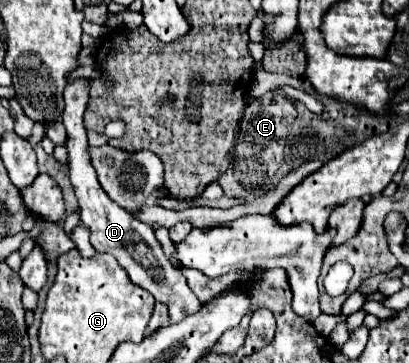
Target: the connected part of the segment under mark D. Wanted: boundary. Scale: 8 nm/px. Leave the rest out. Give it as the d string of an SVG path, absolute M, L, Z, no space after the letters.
M75 79L65 87L65 111L63 111L63 123L67 127L67 149L69 149L67 165L69 165L71 185L81 205L81 223L91 231L91 245L95 251L113 255L135 285L149 291L159 303L167 305L169 323L173 325L183 317L197 313L197 309L201 309L201 303L195 297L195 293L189 289L181 267L175 267L165 257L161 243L157 241L157 237L153 237L153 227L137 221L131 213L125 213L125 209L115 205L115 201L111 201L109 197L105 197L105 191L101 189L97 181L97 173L89 161L89 153L87 153L89 143L83 127L83 113L89 101L89 83L91 79Z

